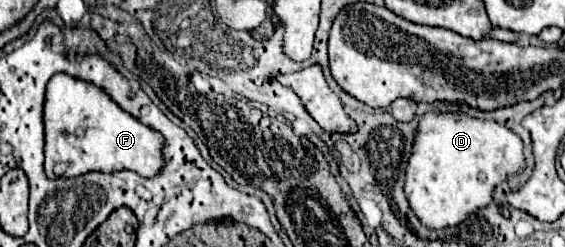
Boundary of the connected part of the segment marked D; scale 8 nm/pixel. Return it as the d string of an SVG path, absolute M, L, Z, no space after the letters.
M429 112L415 130L403 190L419 222L429 230L443 230L489 206L497 184L523 170L523 140L513 130L495 120L477 120L463 112Z

